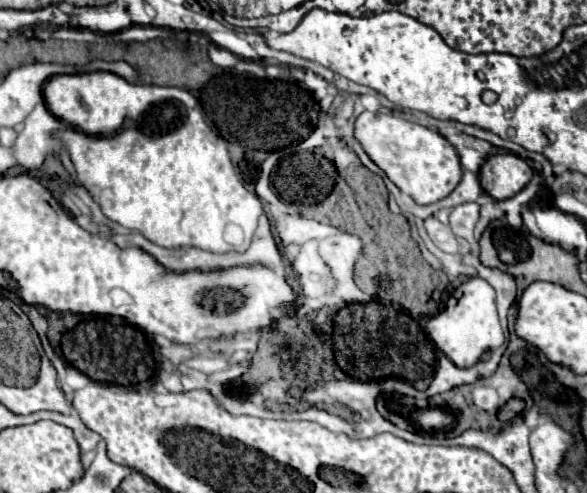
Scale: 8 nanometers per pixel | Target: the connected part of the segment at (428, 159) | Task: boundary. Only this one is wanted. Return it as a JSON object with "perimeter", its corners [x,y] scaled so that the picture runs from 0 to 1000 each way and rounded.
{"perimeter":[[[617,227],[606,243],[606,280],[661,361],[709,414],[736,414],[760,402],[787,357],[777,300],[743,264],[722,260],[651,227]]]}

